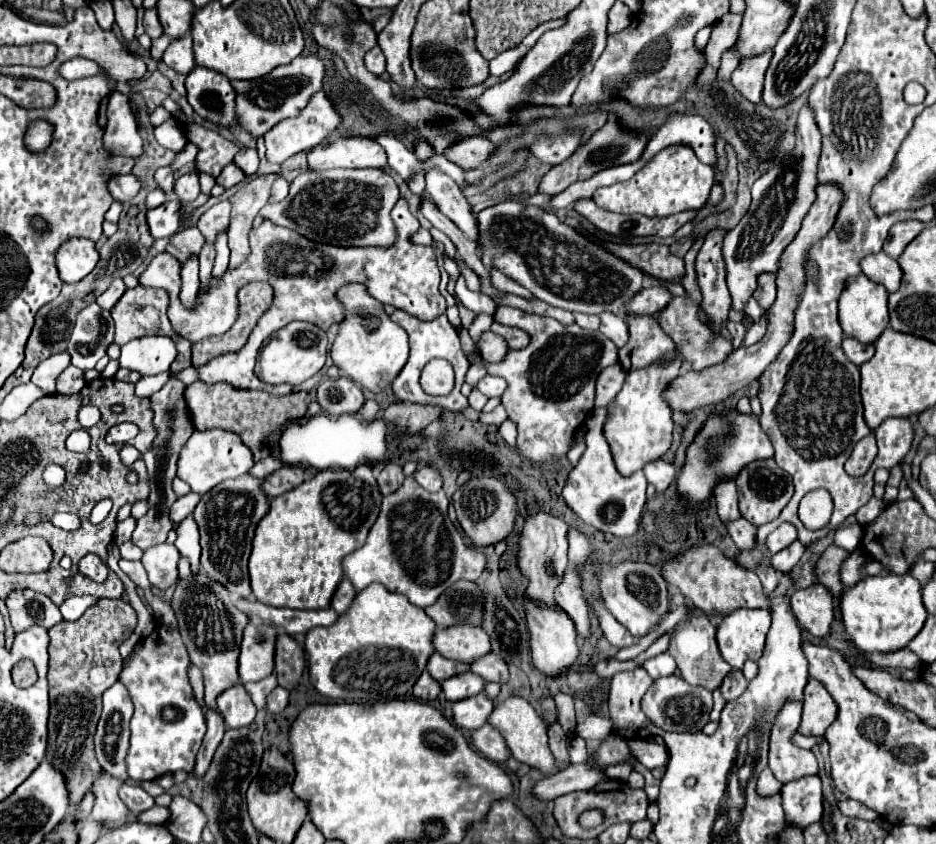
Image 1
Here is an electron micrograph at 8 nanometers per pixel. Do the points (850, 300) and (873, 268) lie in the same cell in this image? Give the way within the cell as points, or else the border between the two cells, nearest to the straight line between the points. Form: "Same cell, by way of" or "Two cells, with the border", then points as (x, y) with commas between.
Two cells, with the border (862, 273), (864, 273), (868, 278), (871, 278), (874, 282), (877, 282), (878, 284), (884, 286), (884, 288), (886, 288), (886, 290), (889, 293)

